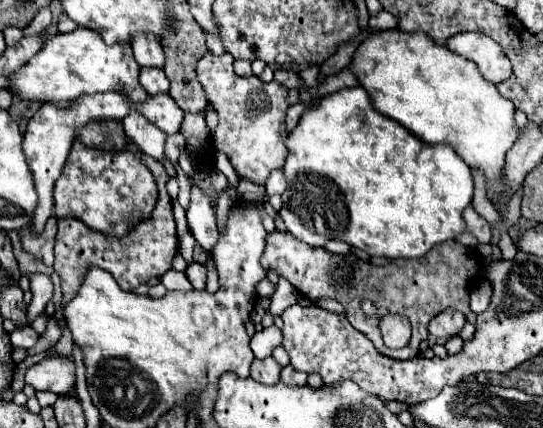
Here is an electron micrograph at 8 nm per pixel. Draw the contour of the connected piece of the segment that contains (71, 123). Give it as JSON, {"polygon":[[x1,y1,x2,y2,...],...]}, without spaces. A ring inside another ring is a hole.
{"polygon":[[107,91,107,93,95,93,95,95,79,97,75,101,75,105,69,109,59,109,51,103,45,103,31,117,27,131,23,135,23,153,25,153,25,159,27,159,29,169,33,173,33,183,35,183,35,191,39,197,37,207,33,211,33,219,27,225,27,229,31,233,39,235,45,229,49,215,53,213,53,185,61,175,61,169,67,161,67,155,71,151,71,145,73,145,77,131,81,127,85,127,85,123,95,121,95,119,119,119,121,121,127,113,129,113,129,105,125,103,125,99,113,91]]}

